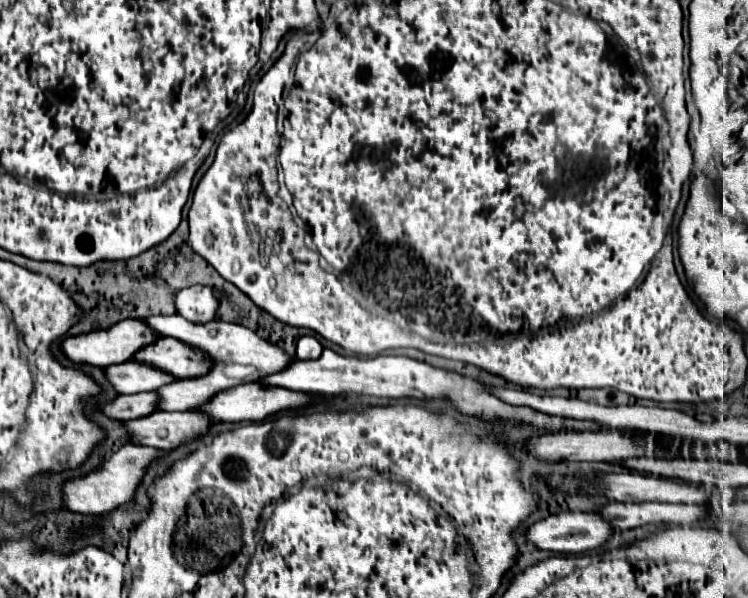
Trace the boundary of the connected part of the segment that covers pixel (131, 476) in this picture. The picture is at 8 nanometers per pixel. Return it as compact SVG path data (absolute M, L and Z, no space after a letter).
M124 445L120 449L114 449L114 453L100 465L98 471L90 473L88 477L74 479L64 485L64 503L70 511L74 513L84 513L84 515L104 515L120 505L126 505L134 501L136 489L146 475L148 467L156 463L160 457L164 457L166 451L154 449L154 447L144 447L144 445Z

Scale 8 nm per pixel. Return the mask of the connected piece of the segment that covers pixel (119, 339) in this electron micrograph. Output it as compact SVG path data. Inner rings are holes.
M124 319L106 331L92 331L86 335L68 337L62 343L62 351L74 363L90 363L90 365L98 365L98 367L110 367L116 363L130 361L134 357L134 351L138 351L138 347L146 347L146 343L150 343L150 339L158 339L158 335L154 335L154 331L150 331L150 327L146 327L146 323L142 323L140 319Z

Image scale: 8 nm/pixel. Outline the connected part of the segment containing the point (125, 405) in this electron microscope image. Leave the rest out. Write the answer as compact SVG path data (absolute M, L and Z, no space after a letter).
M134 393L134 395L118 395L114 401L104 405L104 413L112 419L130 421L140 419L156 411L154 403L158 401L158 395L154 393Z

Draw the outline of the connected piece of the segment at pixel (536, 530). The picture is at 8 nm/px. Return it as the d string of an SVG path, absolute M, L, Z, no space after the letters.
M572 511L550 515L542 521L532 523L524 531L528 543L532 543L534 547L538 547L542 551L552 551L552 553L584 553L588 549L602 545L612 533L614 533L614 529L596 513L592 515L592 513L572 513Z

